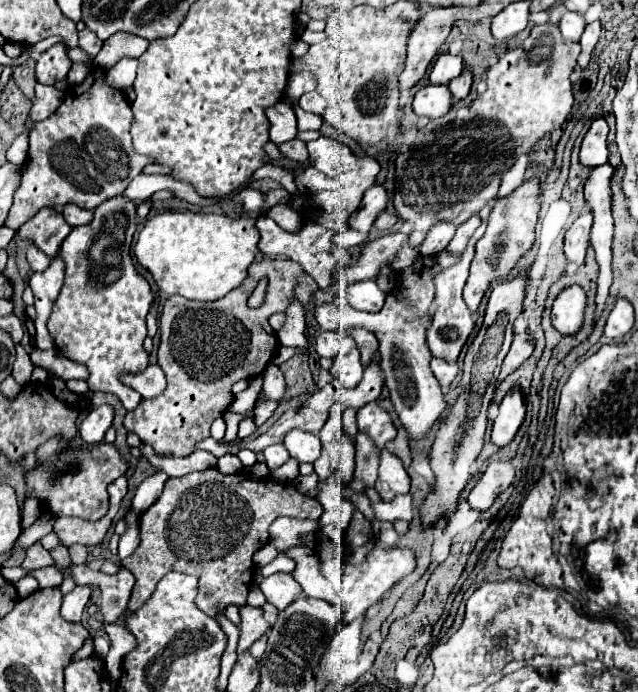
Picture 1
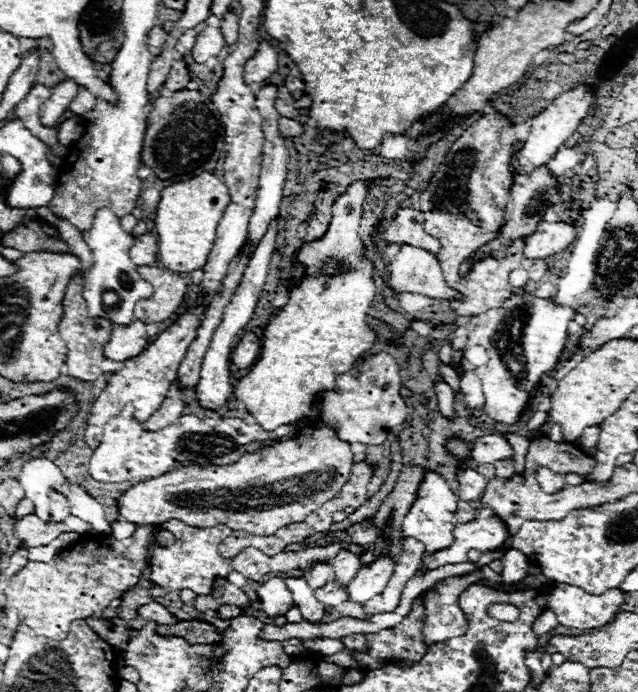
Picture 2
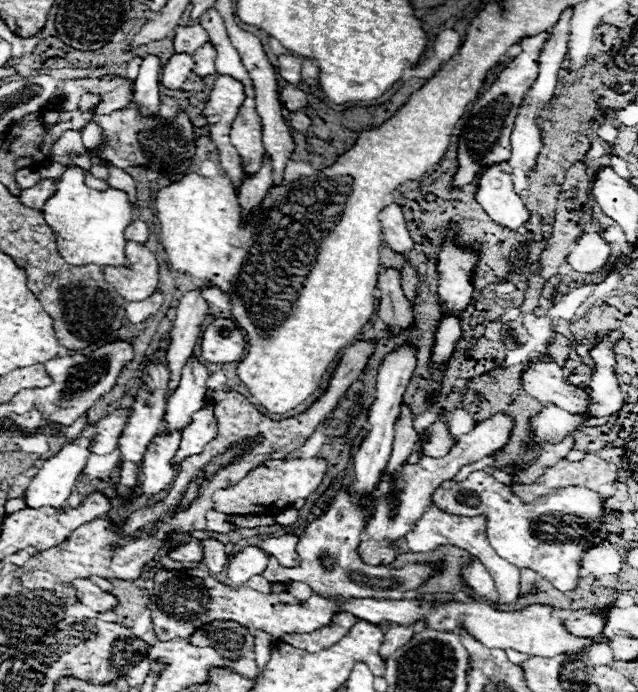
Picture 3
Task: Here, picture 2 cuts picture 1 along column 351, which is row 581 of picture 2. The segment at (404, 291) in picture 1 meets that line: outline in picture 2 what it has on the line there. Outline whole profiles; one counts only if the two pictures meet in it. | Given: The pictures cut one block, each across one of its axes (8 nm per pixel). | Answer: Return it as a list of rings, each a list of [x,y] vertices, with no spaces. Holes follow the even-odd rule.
[[[316,564],[312,570],[310,570],[310,576],[308,576],[308,584],[312,588],[320,588],[324,586],[326,582],[334,580],[334,570],[330,564]]]

